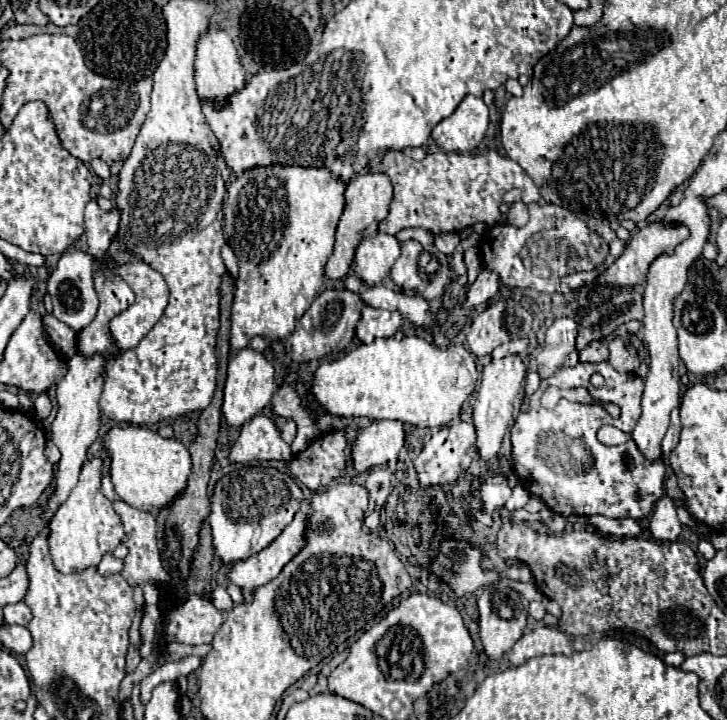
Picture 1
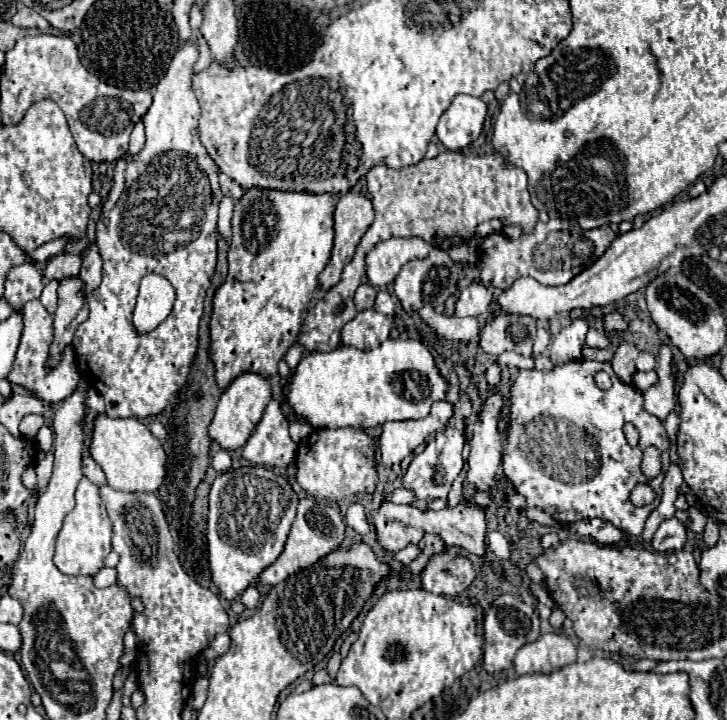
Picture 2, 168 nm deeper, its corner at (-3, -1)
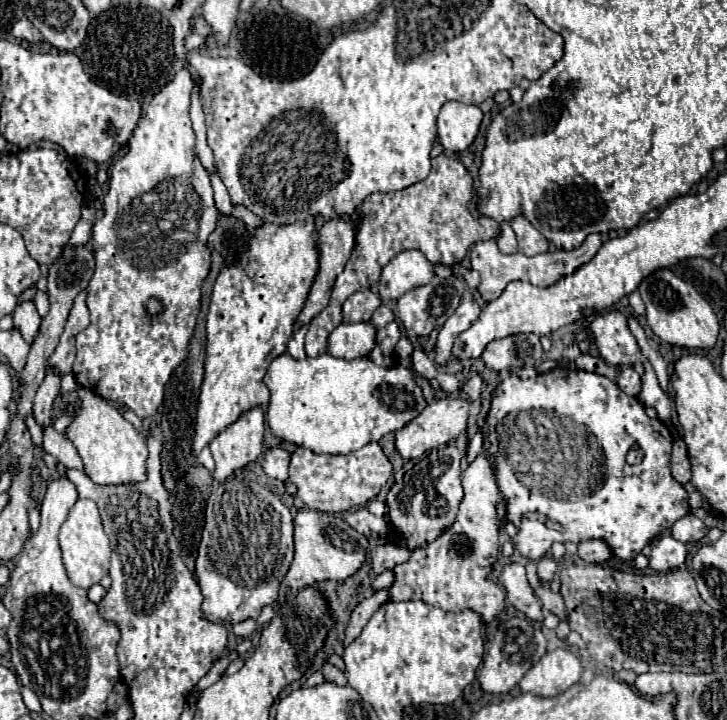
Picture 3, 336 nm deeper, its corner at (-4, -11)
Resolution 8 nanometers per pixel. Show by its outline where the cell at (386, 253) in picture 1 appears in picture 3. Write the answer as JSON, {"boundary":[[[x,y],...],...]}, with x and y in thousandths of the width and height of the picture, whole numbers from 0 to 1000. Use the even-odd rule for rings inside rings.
{"boundary":[[[552,349],[527,371],[521,388],[521,410],[527,415],[549,415],[568,399],[590,393],[593,385],[596,365],[590,365],[579,349]]]}

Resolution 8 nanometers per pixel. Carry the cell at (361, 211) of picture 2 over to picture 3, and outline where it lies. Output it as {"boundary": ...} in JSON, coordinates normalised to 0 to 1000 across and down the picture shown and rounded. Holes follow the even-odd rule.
{"boundary":[[[458,301],[455,307],[450,307],[450,310],[439,318],[436,340],[439,340],[439,379],[436,379],[436,385],[433,385],[433,393],[431,393],[428,404],[425,404],[425,413],[422,413],[422,418],[420,418],[420,426],[417,426],[414,438],[411,438],[409,446],[406,446],[409,454],[425,449],[436,435],[442,435],[442,432],[450,426],[453,413],[455,413],[458,393],[461,393],[464,382],[475,374],[475,368],[477,368],[477,363],[480,363],[480,357],[483,357],[483,349],[486,349],[486,343],[488,343],[488,315],[486,315],[480,307],[469,304],[469,301]]]}

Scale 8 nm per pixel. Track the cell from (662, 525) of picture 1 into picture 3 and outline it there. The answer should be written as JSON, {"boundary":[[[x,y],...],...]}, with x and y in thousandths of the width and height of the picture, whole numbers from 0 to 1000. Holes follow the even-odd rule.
{"boundary":[[[915,743],[895,765],[893,771],[893,788],[901,793],[920,793],[928,788],[937,788],[942,782],[945,763],[937,751],[926,749],[923,743]]]}

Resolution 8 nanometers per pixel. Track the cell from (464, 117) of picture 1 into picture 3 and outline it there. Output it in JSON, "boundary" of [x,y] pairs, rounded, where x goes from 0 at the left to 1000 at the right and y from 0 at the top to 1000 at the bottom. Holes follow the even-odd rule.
{"boundary":[[[615,140],[601,163],[604,199],[609,201],[609,207],[620,213],[640,210],[659,185],[662,165],[664,157],[656,146]]]}

